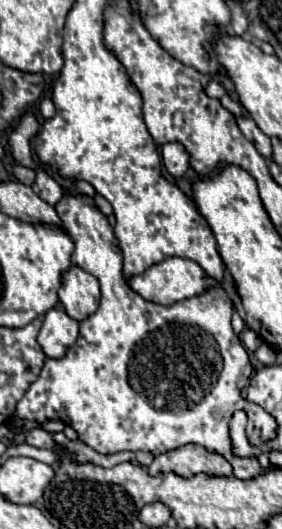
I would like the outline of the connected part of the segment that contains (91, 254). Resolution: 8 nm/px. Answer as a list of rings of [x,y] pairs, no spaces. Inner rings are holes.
[[[68,196],[54,206],[58,216],[64,222],[70,238],[74,240],[76,248],[72,254],[72,264],[80,266],[82,270],[94,274],[100,282],[102,300],[96,314],[88,320],[80,322],[80,334],[74,344],[74,350],[66,352],[60,360],[46,360],[44,368],[36,382],[30,384],[24,398],[18,402],[16,416],[22,420],[36,420],[44,424],[46,420],[62,420],[64,424],[72,426],[78,438],[94,448],[100,454],[114,454],[114,452],[138,452],[148,450],[154,456],[164,454],[168,450],[176,450],[178,446],[186,444],[200,444],[210,452],[222,454],[234,468],[234,476],[240,480],[256,478],[262,468],[256,458],[238,458],[232,454],[230,434],[228,434],[228,420],[234,410],[246,406],[242,398],[242,388],[250,382],[252,364],[248,352],[244,350],[240,338],[230,326],[230,318],[234,306],[230,302],[228,308],[228,294],[224,288],[212,288],[204,294],[194,298],[186,298],[172,306],[162,306],[144,300],[136,294],[124,274],[122,274],[122,250],[118,240],[108,226],[108,220],[102,212],[96,210],[92,198],[88,196]]]

